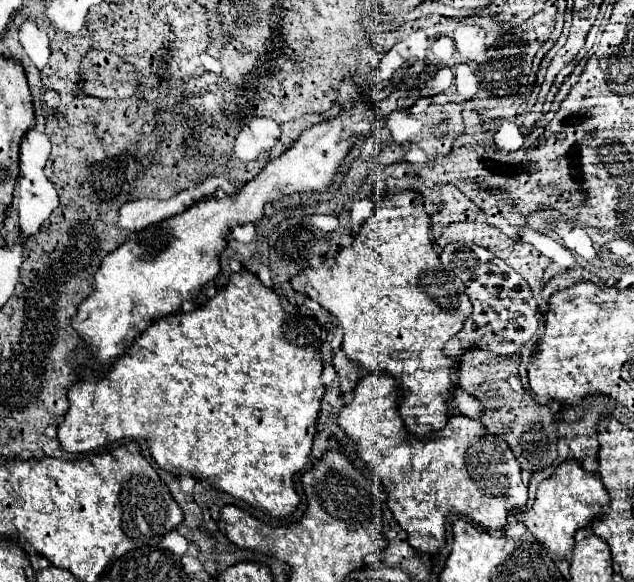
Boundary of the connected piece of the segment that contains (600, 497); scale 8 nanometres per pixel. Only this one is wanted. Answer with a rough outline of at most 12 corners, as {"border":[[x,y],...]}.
{"border":[[566,461],[540,483],[520,521],[544,549],[572,553],[574,533],[608,495]]}

